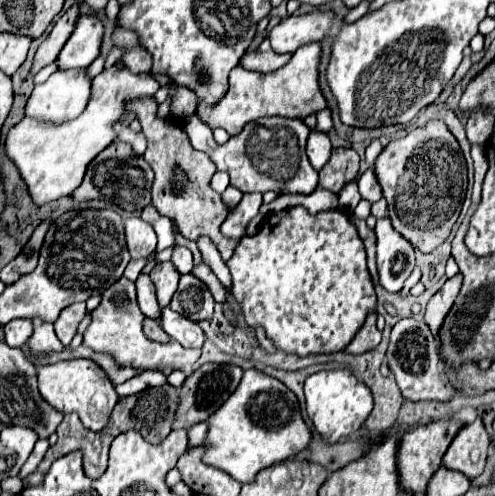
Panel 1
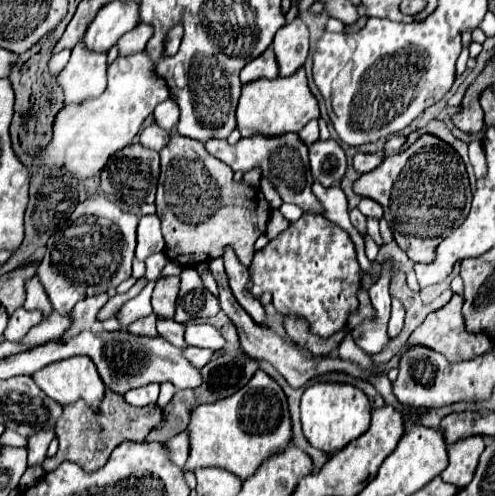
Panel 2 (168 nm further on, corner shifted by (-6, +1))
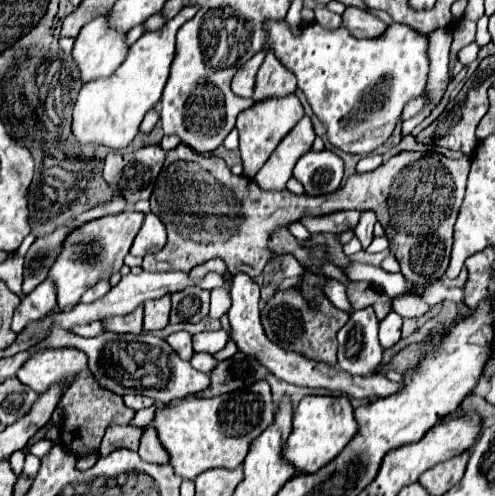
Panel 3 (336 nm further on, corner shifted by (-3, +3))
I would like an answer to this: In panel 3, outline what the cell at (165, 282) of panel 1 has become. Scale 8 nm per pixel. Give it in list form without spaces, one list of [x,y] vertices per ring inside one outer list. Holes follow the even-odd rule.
[[[164,294],[164,298],[144,302],[144,332],[166,328],[168,318],[170,318],[170,294]]]

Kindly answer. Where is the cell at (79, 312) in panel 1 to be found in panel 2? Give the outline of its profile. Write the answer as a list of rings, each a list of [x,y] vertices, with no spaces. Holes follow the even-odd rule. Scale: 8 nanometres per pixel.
[[[103,292],[103,294],[91,296],[91,298],[83,298],[81,302],[77,302],[75,308],[73,308],[73,312],[71,312],[75,324],[69,328],[69,332],[65,332],[63,340],[69,340],[79,330],[89,330],[91,324],[97,320],[97,312],[105,306],[107,300],[109,300],[109,296]]]

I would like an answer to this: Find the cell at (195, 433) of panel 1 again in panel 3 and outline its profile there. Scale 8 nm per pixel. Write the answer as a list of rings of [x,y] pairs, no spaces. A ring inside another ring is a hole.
[[[154,426],[146,428],[146,432],[142,434],[142,442],[140,442],[138,454],[140,454],[142,460],[148,460],[148,462],[170,462],[170,454],[162,446]]]

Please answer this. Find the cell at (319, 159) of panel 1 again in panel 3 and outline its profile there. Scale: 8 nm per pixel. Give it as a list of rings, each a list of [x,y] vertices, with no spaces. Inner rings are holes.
[[[310,150],[306,152],[296,168],[294,178],[300,180],[308,196],[320,196],[334,192],[344,176],[344,162],[330,150]]]

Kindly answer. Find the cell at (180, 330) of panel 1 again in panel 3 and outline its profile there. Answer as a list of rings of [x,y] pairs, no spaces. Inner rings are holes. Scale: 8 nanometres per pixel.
[[[216,330],[216,332],[198,332],[192,336],[192,344],[196,352],[208,352],[208,354],[216,354],[220,352],[228,342],[228,334],[226,330]]]

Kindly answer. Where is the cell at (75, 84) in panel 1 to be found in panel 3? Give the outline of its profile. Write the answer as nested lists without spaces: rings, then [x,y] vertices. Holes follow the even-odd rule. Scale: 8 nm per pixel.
[[[106,16],[88,22],[74,42],[72,58],[84,84],[110,76],[124,62],[128,52],[124,44],[126,36],[110,30],[104,20]]]

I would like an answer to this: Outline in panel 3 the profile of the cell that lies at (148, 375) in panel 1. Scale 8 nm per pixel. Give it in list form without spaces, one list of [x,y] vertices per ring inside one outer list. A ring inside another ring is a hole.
[[[132,394],[124,396],[124,402],[132,410],[140,410],[140,408],[146,408],[146,406],[152,406],[154,404],[152,398],[148,398],[148,396],[132,396]]]

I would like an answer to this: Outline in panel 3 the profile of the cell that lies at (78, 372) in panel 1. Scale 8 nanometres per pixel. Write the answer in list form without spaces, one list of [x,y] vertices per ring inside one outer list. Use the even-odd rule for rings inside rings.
[[[40,350],[18,370],[18,380],[44,394],[56,382],[74,382],[86,368],[88,358],[82,350]]]

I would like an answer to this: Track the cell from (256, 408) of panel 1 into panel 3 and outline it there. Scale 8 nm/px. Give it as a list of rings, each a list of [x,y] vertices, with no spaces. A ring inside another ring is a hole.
[[[260,380],[244,390],[202,398],[202,400],[184,400],[178,406],[156,410],[154,426],[158,430],[160,442],[170,454],[170,464],[174,472],[182,478],[194,480],[198,474],[210,468],[238,468],[256,436],[260,436],[274,416],[274,404],[270,386],[266,380]]]

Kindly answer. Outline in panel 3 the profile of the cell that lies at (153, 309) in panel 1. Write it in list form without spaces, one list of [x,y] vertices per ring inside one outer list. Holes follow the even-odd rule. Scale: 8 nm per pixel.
[[[174,332],[174,334],[170,334],[168,338],[168,344],[178,352],[178,356],[180,358],[184,358],[184,360],[190,360],[190,356],[192,356],[192,336],[188,334],[188,332]]]

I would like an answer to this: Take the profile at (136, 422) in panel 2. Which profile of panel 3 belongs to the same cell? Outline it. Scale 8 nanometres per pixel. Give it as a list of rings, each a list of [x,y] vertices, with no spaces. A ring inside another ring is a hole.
[[[84,374],[62,392],[58,408],[62,408],[64,414],[60,424],[60,442],[74,456],[98,454],[104,430],[110,424],[130,424],[136,414],[134,410],[128,410],[128,406],[124,406],[122,396],[100,388],[92,376],[84,378]]]

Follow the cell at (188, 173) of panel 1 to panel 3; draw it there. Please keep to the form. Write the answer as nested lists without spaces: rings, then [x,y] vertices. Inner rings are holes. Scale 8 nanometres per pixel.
[[[178,144],[170,152],[166,152],[166,160],[162,166],[162,172],[156,180],[156,188],[150,198],[152,212],[158,214],[158,218],[164,222],[168,232],[166,246],[156,252],[144,256],[142,268],[148,272],[190,272],[194,266],[212,260],[222,258],[230,270],[230,274],[246,272],[250,278],[256,278],[262,274],[270,250],[266,246],[266,238],[278,228],[288,226],[294,220],[300,220],[302,214],[330,214],[338,210],[372,210],[378,216],[378,222],[384,226],[386,236],[390,240],[390,250],[396,254],[402,274],[408,282],[426,286],[428,282],[442,278],[448,260],[450,260],[450,248],[452,248],[452,228],[456,222],[456,214],[462,206],[464,190],[466,190],[466,178],[470,170],[470,158],[464,156],[460,160],[450,160],[442,154],[422,154],[422,152],[400,152],[392,156],[386,164],[378,166],[372,172],[366,174],[352,174],[342,188],[338,188],[332,194],[324,196],[296,196],[288,190],[282,192],[264,192],[260,186],[256,186],[254,180],[246,176],[234,176],[226,162],[216,156],[208,154],[196,154],[190,146]],[[202,216],[214,216],[216,222],[202,222]]]

